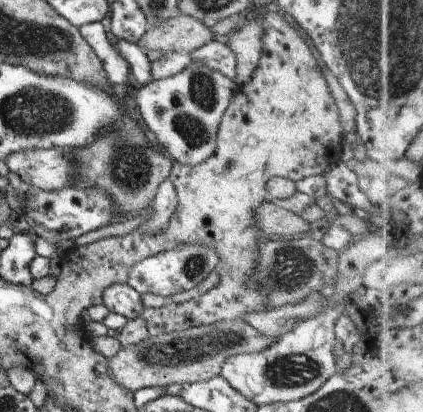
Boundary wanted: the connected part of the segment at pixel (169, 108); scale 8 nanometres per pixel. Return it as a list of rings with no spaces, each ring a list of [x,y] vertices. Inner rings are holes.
[[[188,64],[183,72],[139,87],[133,85],[131,94],[145,124],[177,164],[197,166],[213,152],[221,118],[239,86],[234,80],[211,70],[206,64]]]

